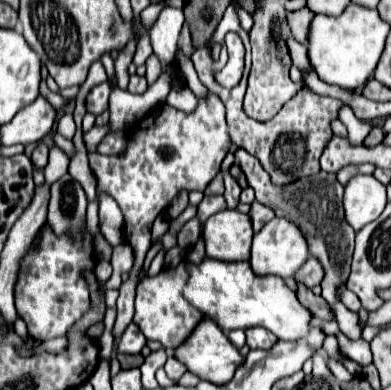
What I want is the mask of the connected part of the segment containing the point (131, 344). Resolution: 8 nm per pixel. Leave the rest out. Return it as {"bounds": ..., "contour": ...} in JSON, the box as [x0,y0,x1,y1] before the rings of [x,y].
{"bounds":[118,324,146,354],"contour":[[[130,324],[130,328],[126,328],[126,332],[122,334],[118,342],[118,352],[120,354],[138,354],[144,346],[146,346],[146,338],[142,336],[142,332],[138,332],[136,324]]]}

